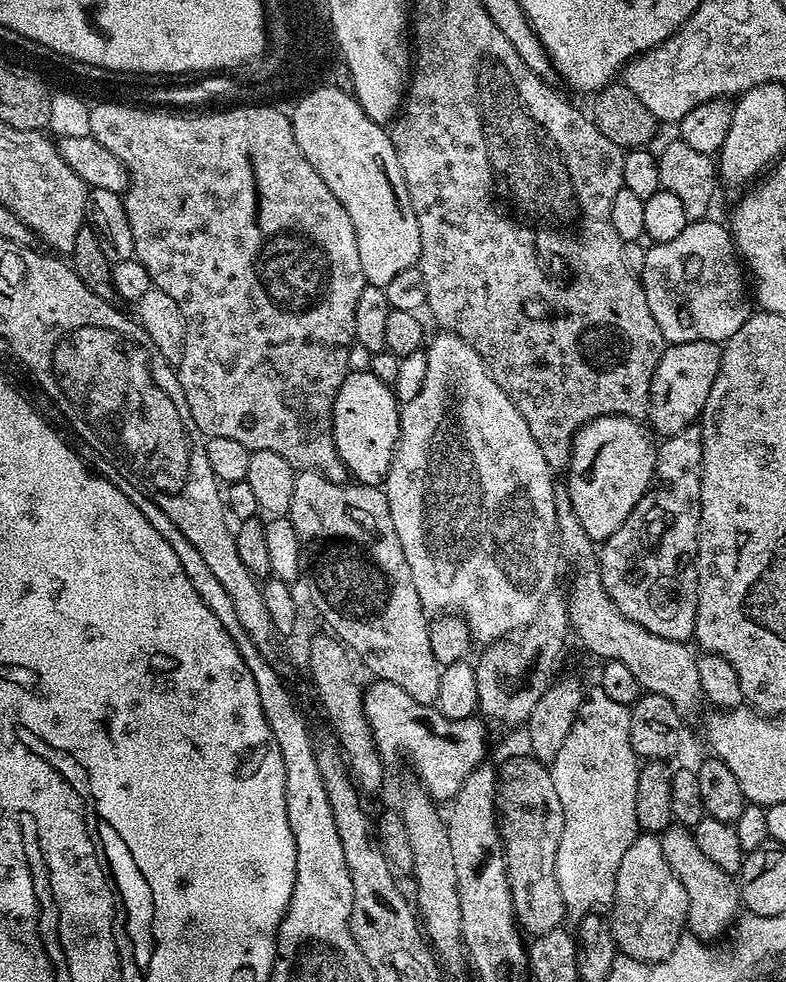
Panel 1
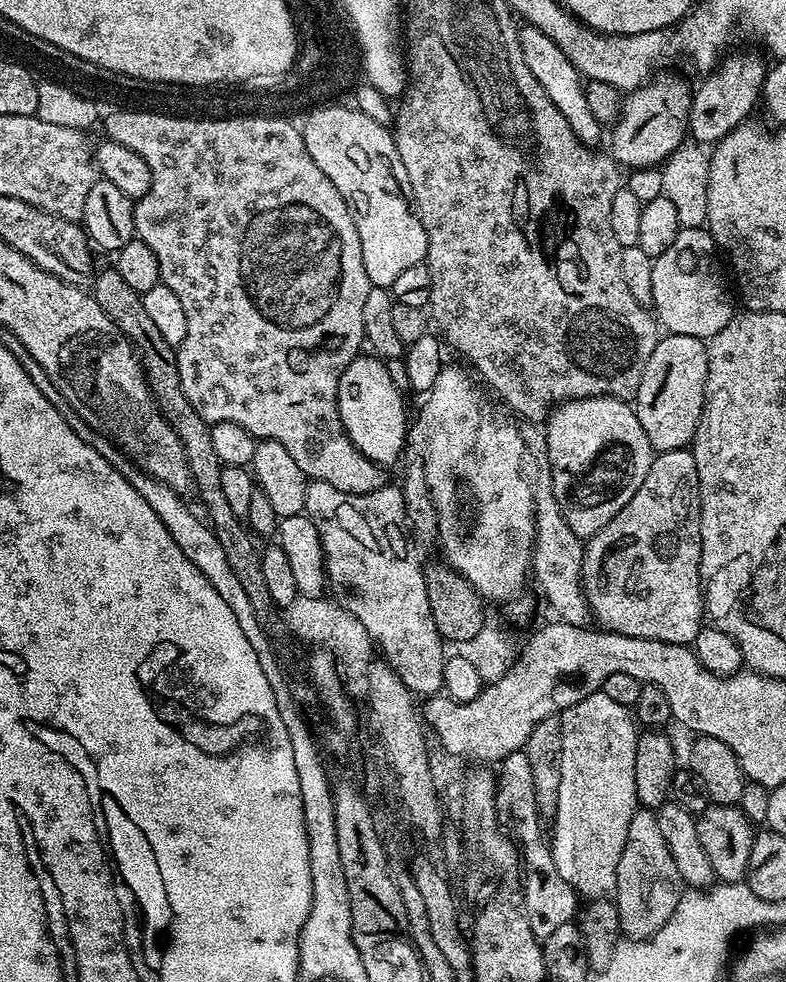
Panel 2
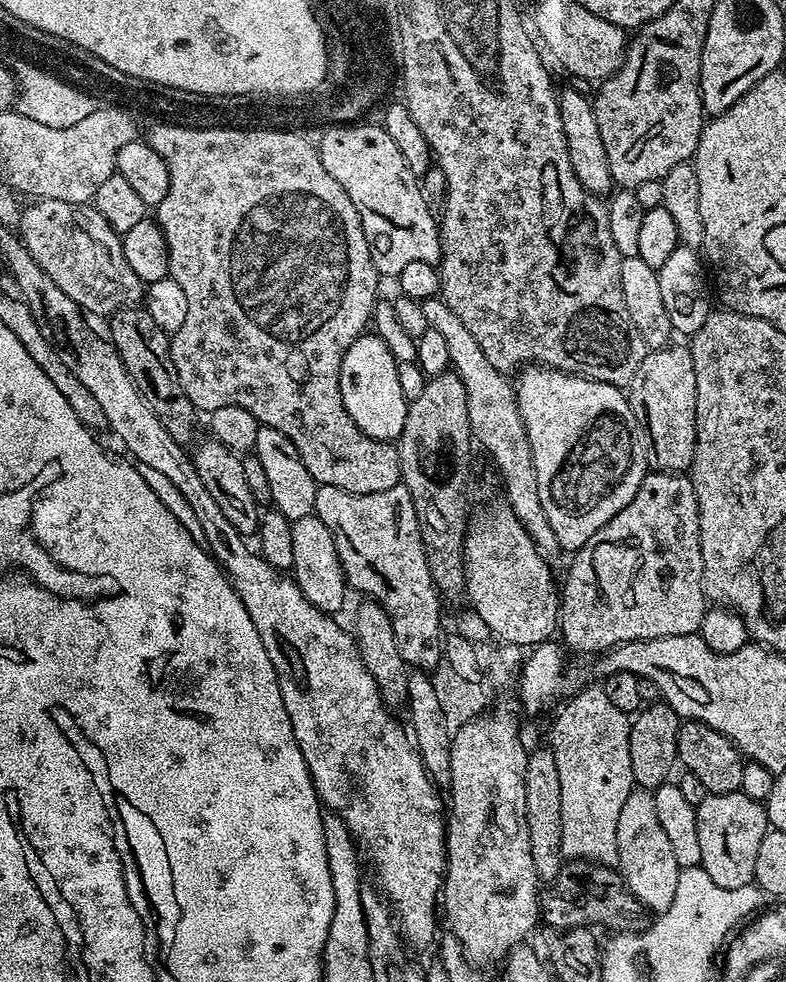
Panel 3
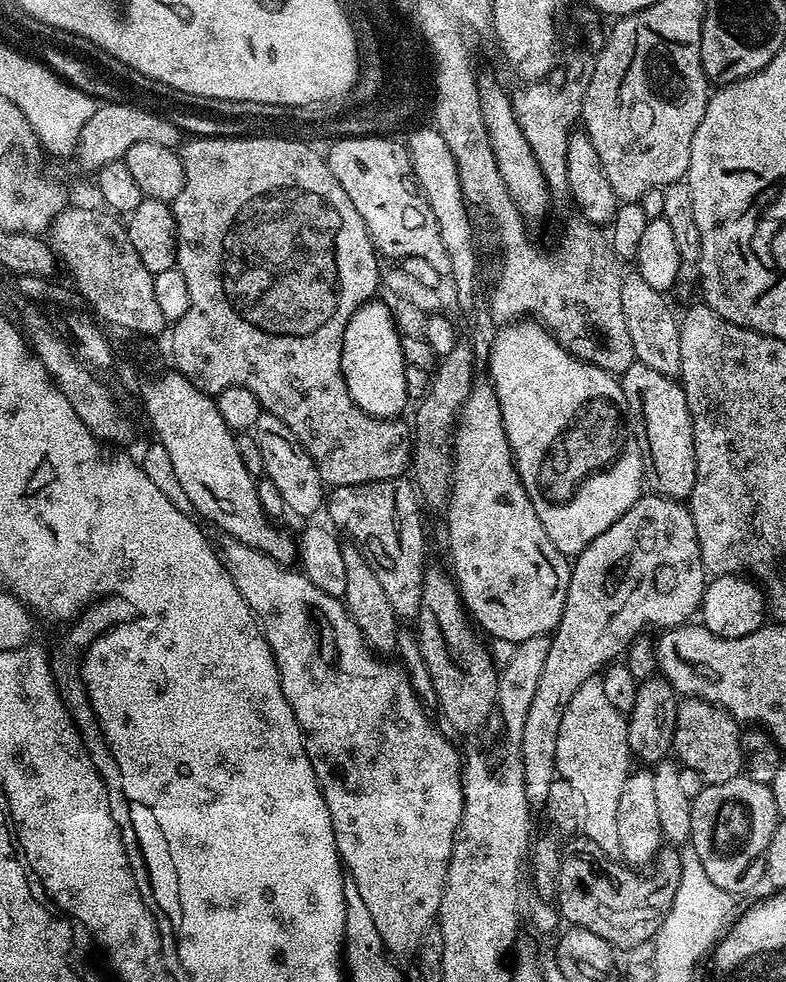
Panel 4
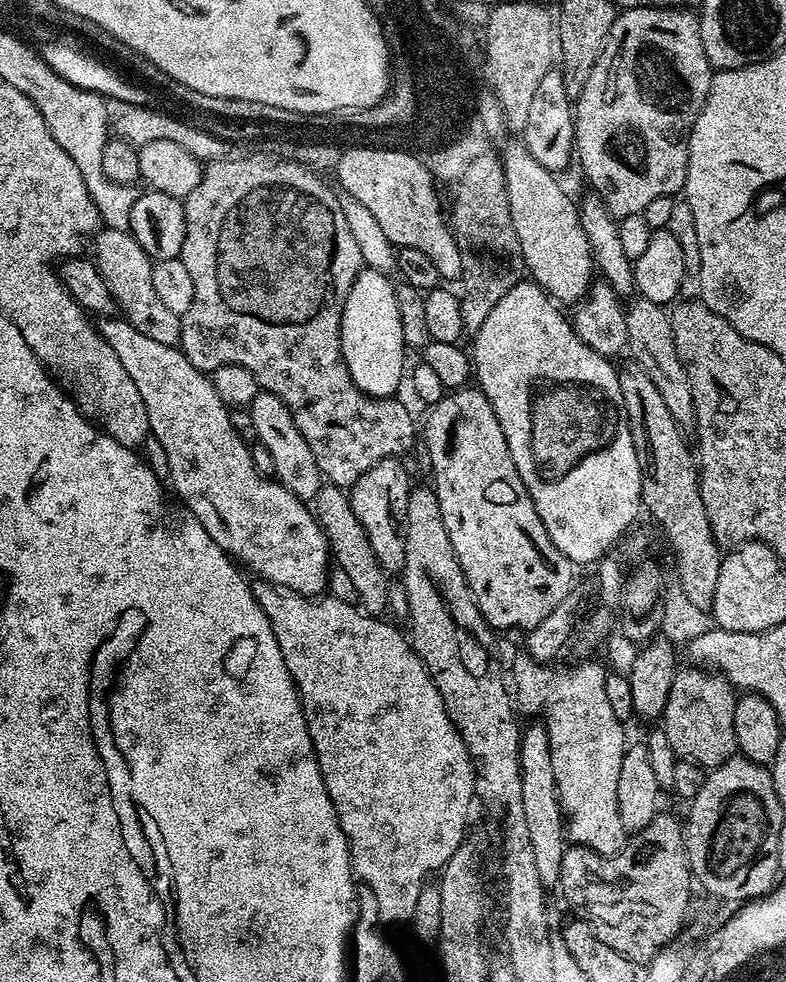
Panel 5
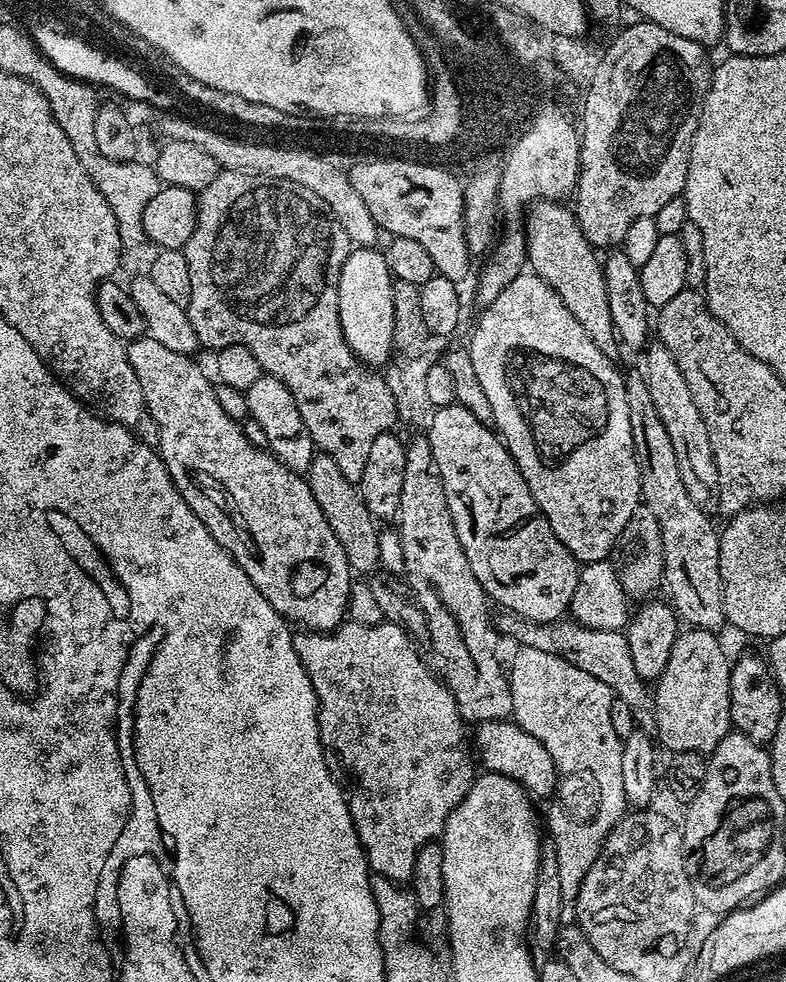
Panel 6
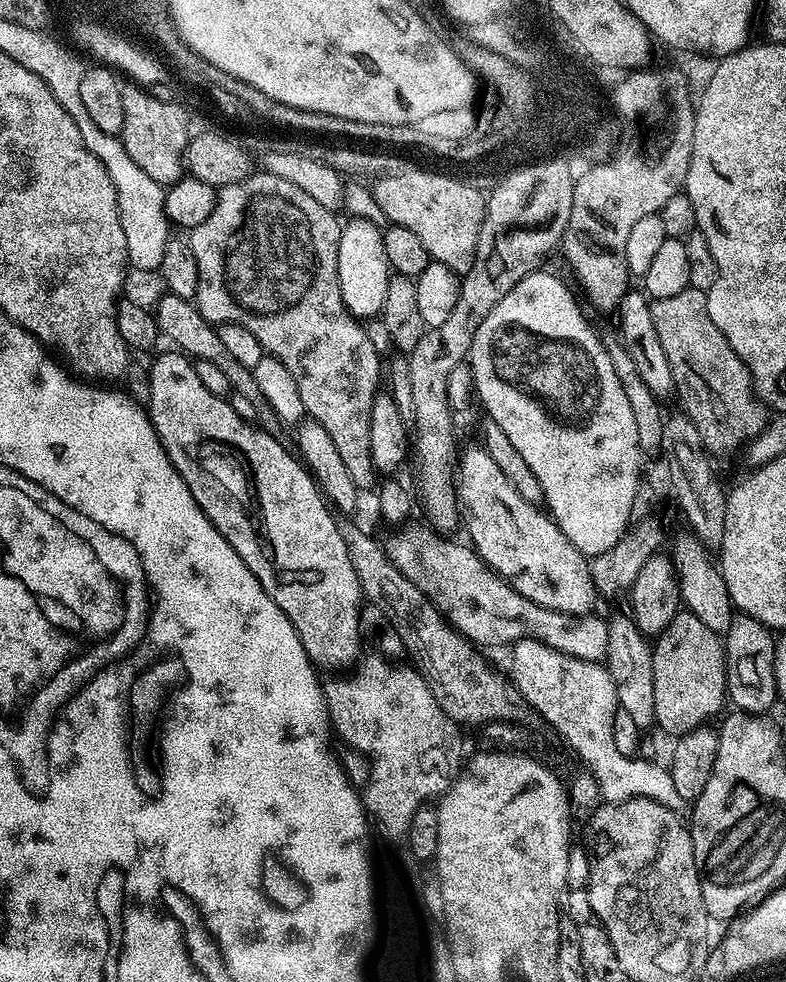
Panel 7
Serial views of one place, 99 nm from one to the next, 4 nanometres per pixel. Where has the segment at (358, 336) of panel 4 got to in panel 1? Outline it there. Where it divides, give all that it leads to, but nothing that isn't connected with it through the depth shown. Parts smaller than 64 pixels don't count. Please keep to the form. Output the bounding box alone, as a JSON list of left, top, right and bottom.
[332,370,400,485]

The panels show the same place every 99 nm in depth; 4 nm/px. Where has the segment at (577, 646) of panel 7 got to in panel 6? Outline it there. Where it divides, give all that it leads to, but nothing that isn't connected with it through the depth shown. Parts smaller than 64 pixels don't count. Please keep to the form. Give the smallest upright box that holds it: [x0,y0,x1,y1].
[498,614,658,737]

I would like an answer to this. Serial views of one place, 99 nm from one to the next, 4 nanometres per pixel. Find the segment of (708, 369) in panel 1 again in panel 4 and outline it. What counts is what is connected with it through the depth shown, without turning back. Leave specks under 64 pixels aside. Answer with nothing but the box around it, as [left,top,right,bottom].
[619,363,696,501]

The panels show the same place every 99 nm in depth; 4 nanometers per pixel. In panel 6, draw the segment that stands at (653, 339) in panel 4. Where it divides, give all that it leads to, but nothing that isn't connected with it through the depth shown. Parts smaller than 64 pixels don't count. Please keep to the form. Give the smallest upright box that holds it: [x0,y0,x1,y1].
[642,340,719,506]

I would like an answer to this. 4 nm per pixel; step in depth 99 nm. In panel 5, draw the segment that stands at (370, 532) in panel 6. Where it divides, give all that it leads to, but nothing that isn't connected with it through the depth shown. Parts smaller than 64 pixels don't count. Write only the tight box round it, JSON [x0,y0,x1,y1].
[314,483,390,614]

